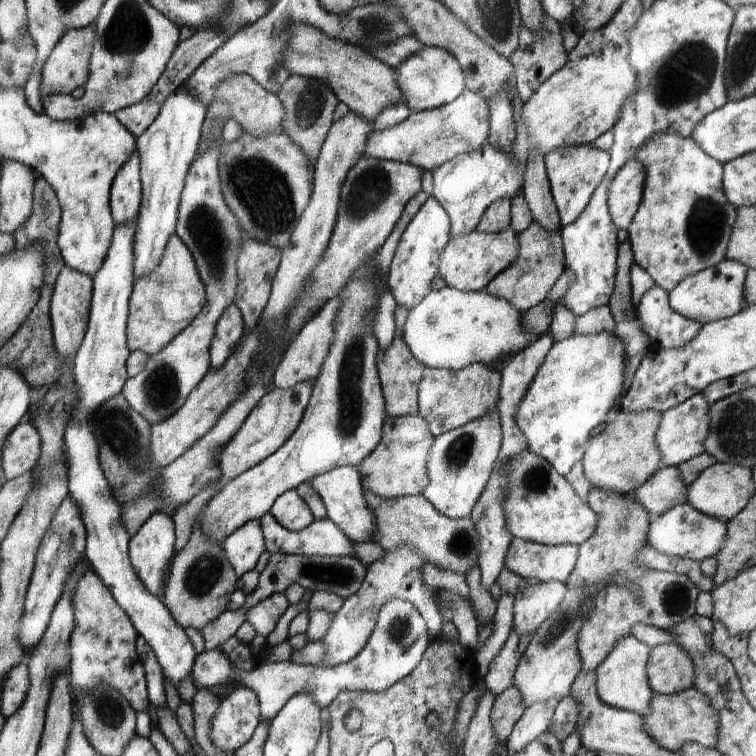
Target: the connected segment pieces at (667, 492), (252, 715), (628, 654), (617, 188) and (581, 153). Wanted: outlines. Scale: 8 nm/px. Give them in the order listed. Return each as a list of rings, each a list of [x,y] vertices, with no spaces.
[[[676,467],[661,468],[631,495],[652,514],[662,515],[674,506],[687,503],[687,486]]]
[[[236,686],[221,700],[212,718],[211,736],[214,745],[226,753],[234,753],[252,737],[260,724],[260,701],[254,690]]]
[[[630,635],[617,643],[614,650],[597,667],[597,694],[609,706],[634,712],[640,716],[650,713],[653,690],[647,676],[649,650],[644,643]]]
[[[634,161],[626,162],[608,186],[609,214],[618,229],[628,230],[644,201],[646,172]]]
[[[586,144],[556,149],[553,153],[544,156],[544,160],[553,200],[560,212],[561,225],[574,223],[588,207],[596,188],[604,181],[612,156],[608,151],[598,149],[594,144]]]

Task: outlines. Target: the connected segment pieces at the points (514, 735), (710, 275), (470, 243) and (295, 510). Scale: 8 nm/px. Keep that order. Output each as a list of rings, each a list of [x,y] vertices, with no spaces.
[[[550,700],[547,703],[535,703],[527,708],[507,740],[508,754],[521,752],[536,738],[547,732],[555,706],[556,702]]]
[[[725,259],[700,273],[690,274],[676,288],[668,292],[669,306],[677,314],[702,325],[734,317],[747,306],[744,284],[748,270],[744,263]]]
[[[509,227],[500,233],[484,233],[474,230],[468,235],[452,238],[441,254],[439,273],[448,287],[460,291],[480,291],[498,275],[505,272],[520,254],[520,237]]]
[[[296,489],[282,494],[269,513],[280,525],[290,531],[302,531],[316,520],[309,504],[298,495]]]

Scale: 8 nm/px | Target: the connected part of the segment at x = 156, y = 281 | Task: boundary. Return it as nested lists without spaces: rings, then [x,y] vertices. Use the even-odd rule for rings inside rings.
[[[175,232],[170,236],[161,266],[154,273],[143,275],[137,280],[131,299],[130,349],[143,351],[149,356],[161,353],[200,314],[204,304],[205,289],[198,277],[194,260]]]

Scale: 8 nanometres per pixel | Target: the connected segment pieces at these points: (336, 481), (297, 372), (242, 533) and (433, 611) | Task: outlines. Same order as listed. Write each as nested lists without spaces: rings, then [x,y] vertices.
[[[345,465],[323,473],[310,480],[321,497],[327,511],[327,518],[343,531],[352,543],[371,542],[377,530],[377,515],[371,510],[365,498],[361,472],[353,465]]]
[[[328,300],[298,332],[296,338],[292,339],[283,353],[281,362],[276,364],[277,368],[273,377],[273,386],[278,389],[288,389],[302,382],[315,381],[320,375],[324,360],[333,342],[333,321],[337,312],[339,301]]]
[[[261,520],[248,522],[237,529],[221,546],[226,559],[232,564],[237,579],[252,571],[263,552],[266,550],[266,539],[261,530]]]
[[[403,545],[400,549],[386,551],[385,556],[380,561],[368,565],[363,584],[360,586],[358,592],[344,599],[342,607],[334,614],[328,631],[321,639],[322,644],[324,644],[326,656],[324,656],[321,665],[315,665],[314,667],[336,667],[353,660],[368,643],[370,634],[375,630],[377,619],[379,618],[382,608],[386,606],[388,602],[394,600],[394,598],[404,599],[410,603],[414,602],[414,606],[418,606],[418,610],[422,610],[422,614],[426,614],[426,620],[430,622],[430,634],[434,634],[435,639],[441,637],[445,620],[441,614],[441,610],[436,606],[435,601],[432,600],[432,598],[428,598],[428,594],[426,594],[426,591],[430,589],[426,586],[421,574],[421,569],[424,564],[425,562],[423,562],[421,556],[413,550],[413,547]]]

